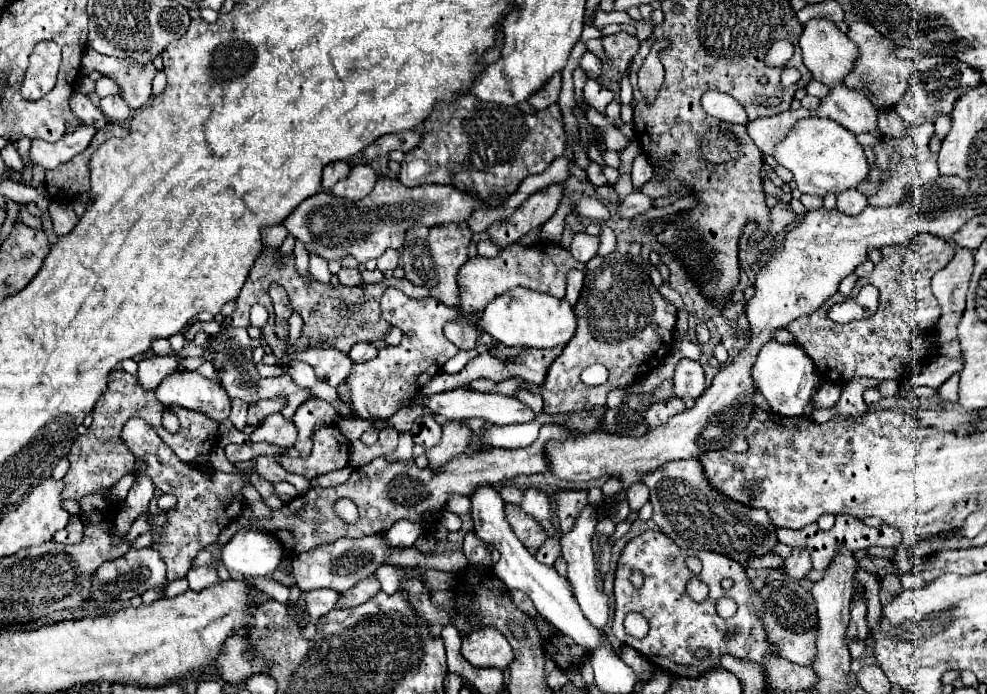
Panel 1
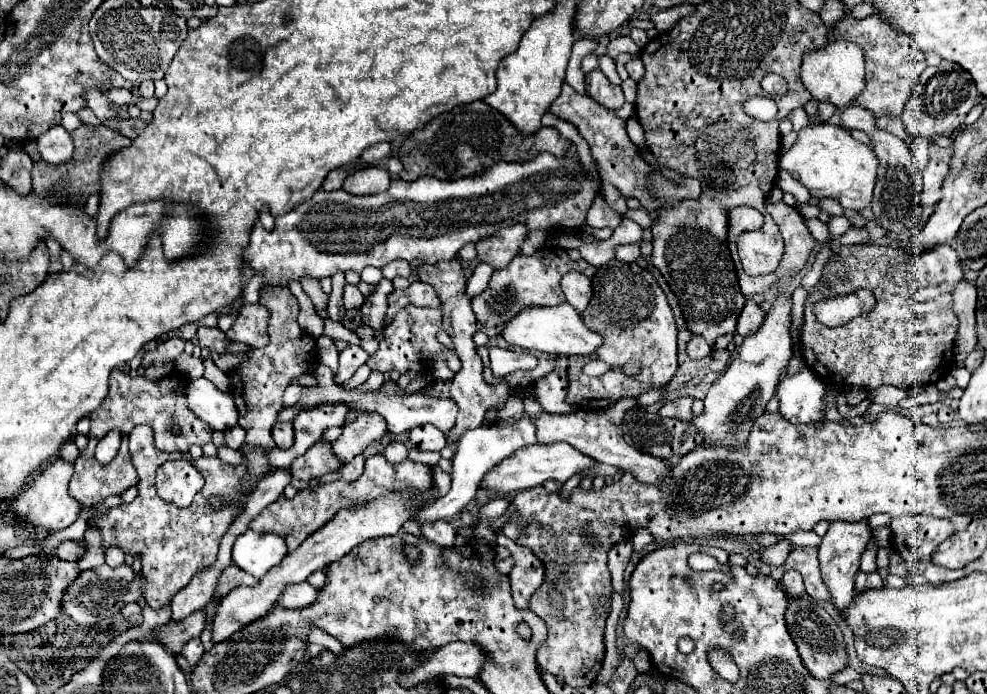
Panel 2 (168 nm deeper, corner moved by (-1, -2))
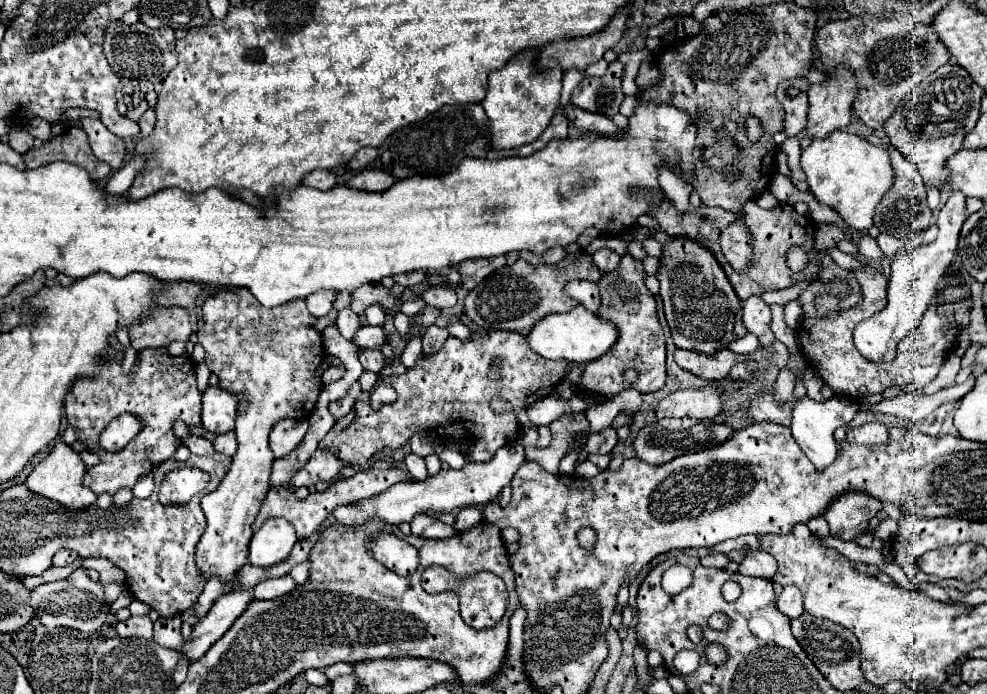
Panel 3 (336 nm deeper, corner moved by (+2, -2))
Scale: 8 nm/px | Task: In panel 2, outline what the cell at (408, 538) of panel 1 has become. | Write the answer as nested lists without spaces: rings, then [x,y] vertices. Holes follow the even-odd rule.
[[[523,416],[519,420],[499,420],[497,424],[483,424],[479,428],[473,430],[465,430],[459,438],[457,438],[457,448],[455,448],[455,458],[453,458],[453,486],[447,492],[447,496],[439,498],[437,502],[429,504],[425,510],[419,512],[419,516],[415,518],[417,524],[423,522],[437,522],[437,520],[451,520],[455,514],[459,514],[467,502],[471,502],[475,498],[475,492],[479,488],[481,478],[485,476],[487,470],[491,470],[495,464],[499,464],[499,460],[511,456],[511,452],[515,452],[517,448],[535,444],[535,424],[531,422],[529,416]]]

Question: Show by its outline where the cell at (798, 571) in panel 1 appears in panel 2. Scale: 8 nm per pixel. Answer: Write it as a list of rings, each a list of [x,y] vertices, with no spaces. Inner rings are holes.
[[[785,572],[781,584],[785,586],[785,592],[787,592],[789,598],[797,598],[797,596],[801,596],[805,592],[803,580],[801,580],[801,576],[797,572]]]

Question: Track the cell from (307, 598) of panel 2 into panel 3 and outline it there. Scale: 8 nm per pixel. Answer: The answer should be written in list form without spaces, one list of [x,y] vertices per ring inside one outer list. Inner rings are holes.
[[[292,576],[272,578],[272,580],[264,580],[262,584],[258,584],[254,588],[254,598],[258,598],[258,600],[274,600],[274,598],[280,598],[280,596],[292,592],[294,588],[298,588],[298,584],[292,580]]]

